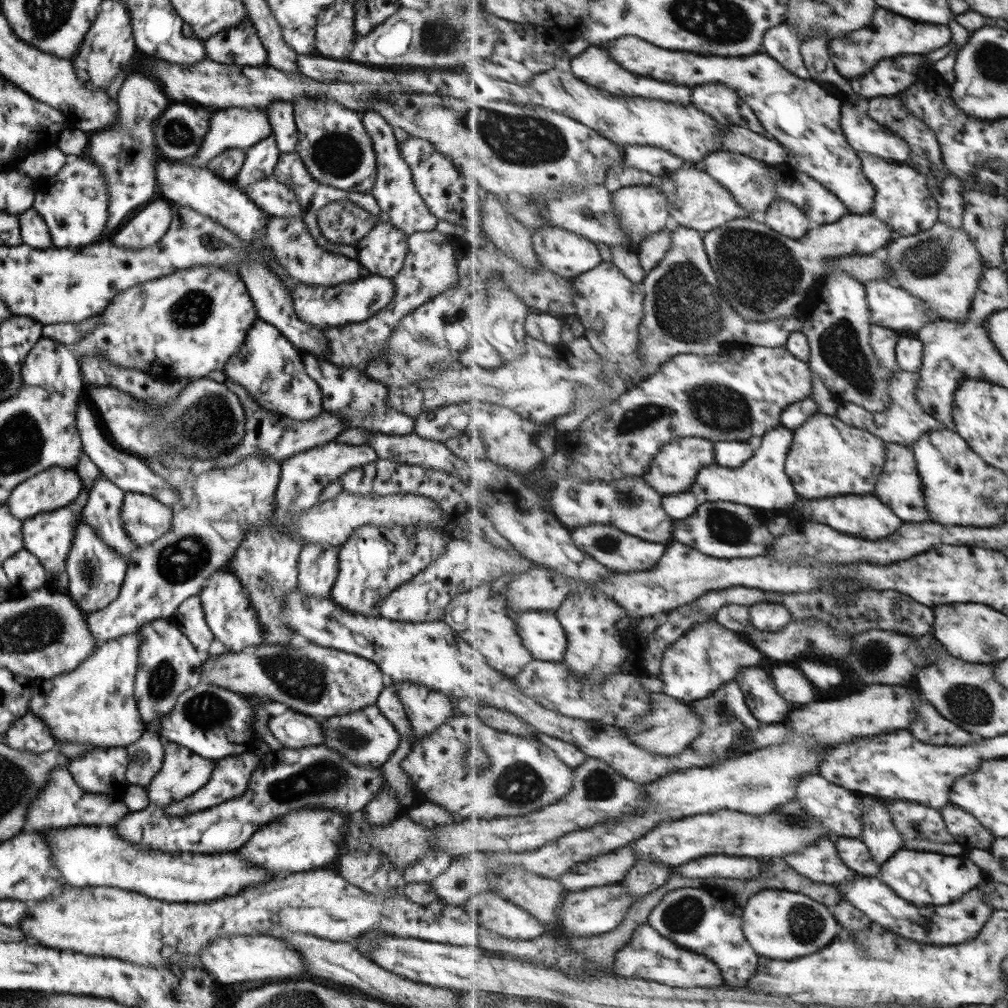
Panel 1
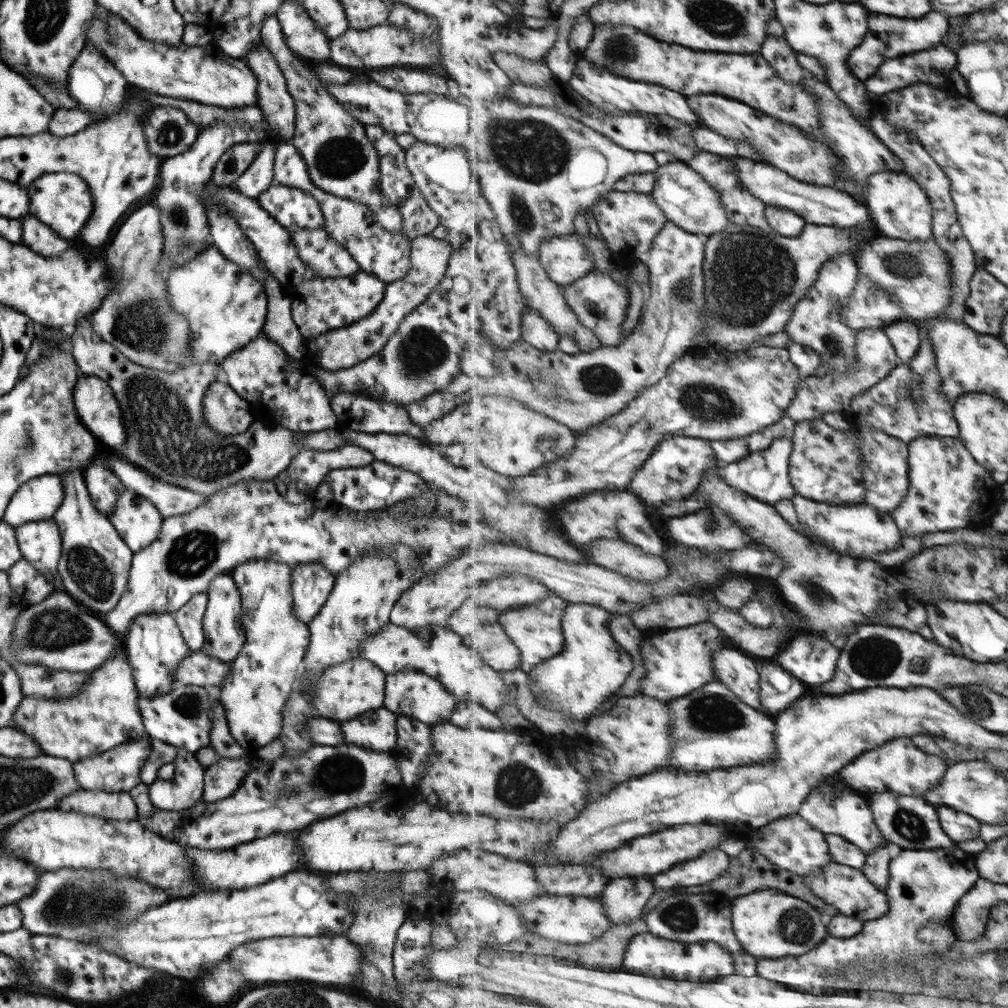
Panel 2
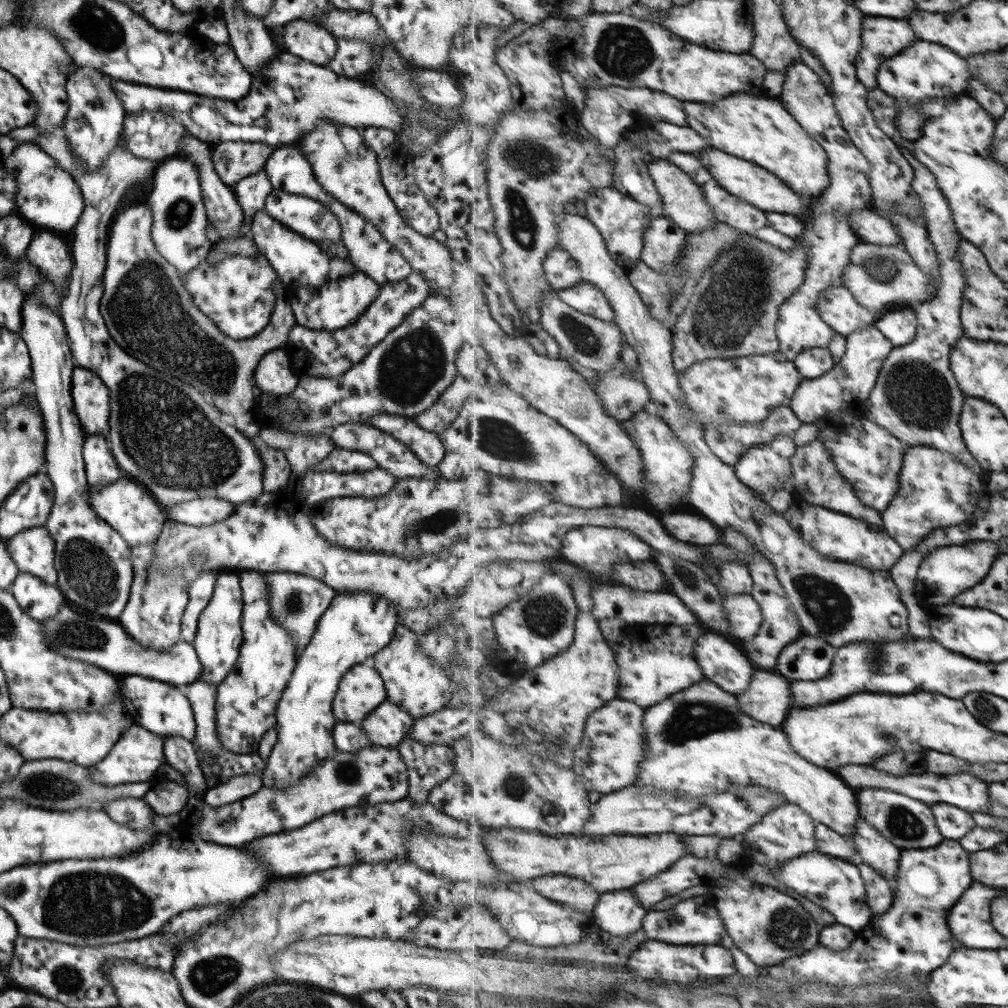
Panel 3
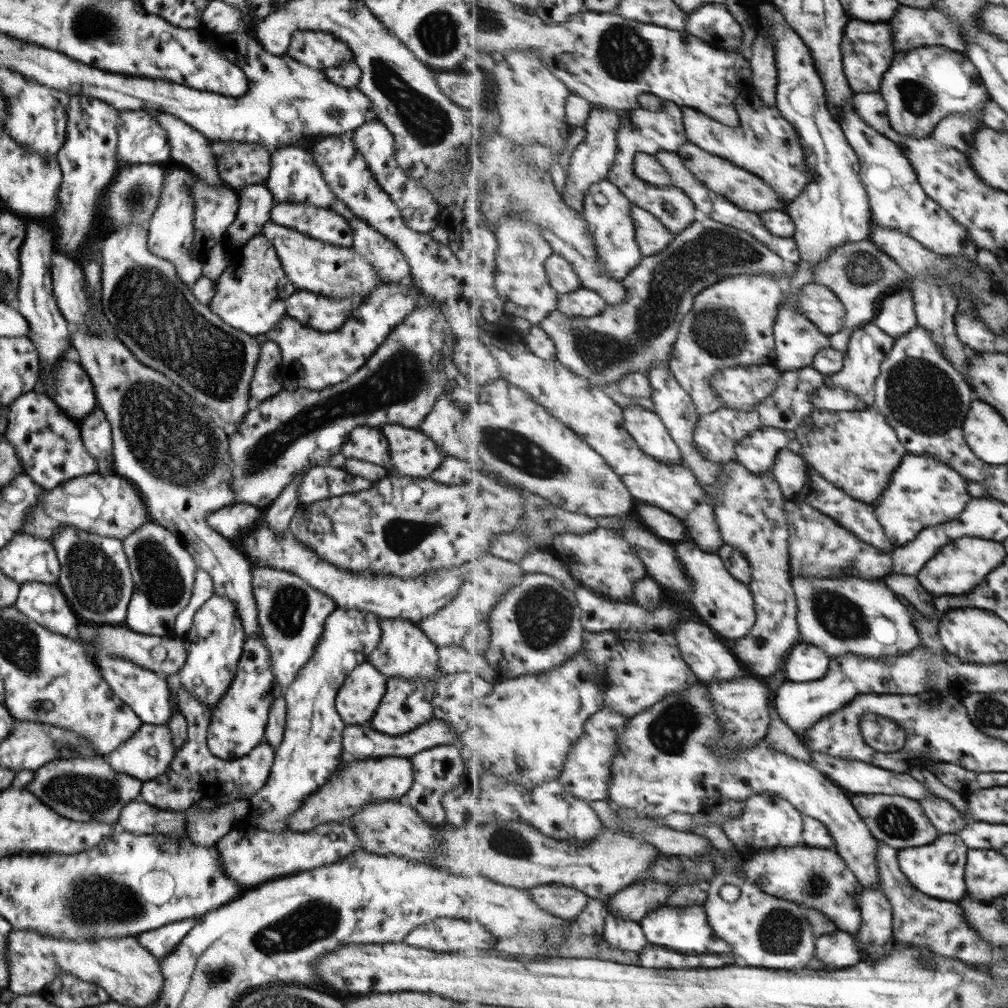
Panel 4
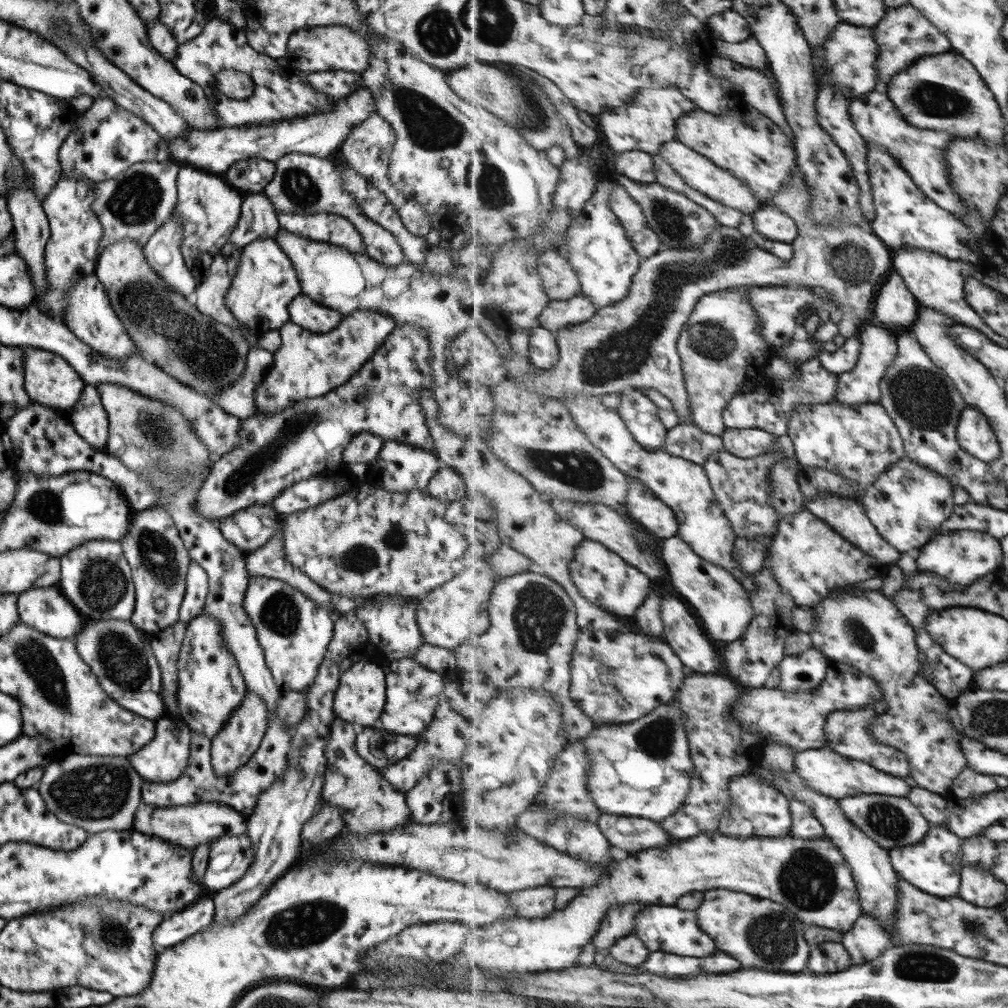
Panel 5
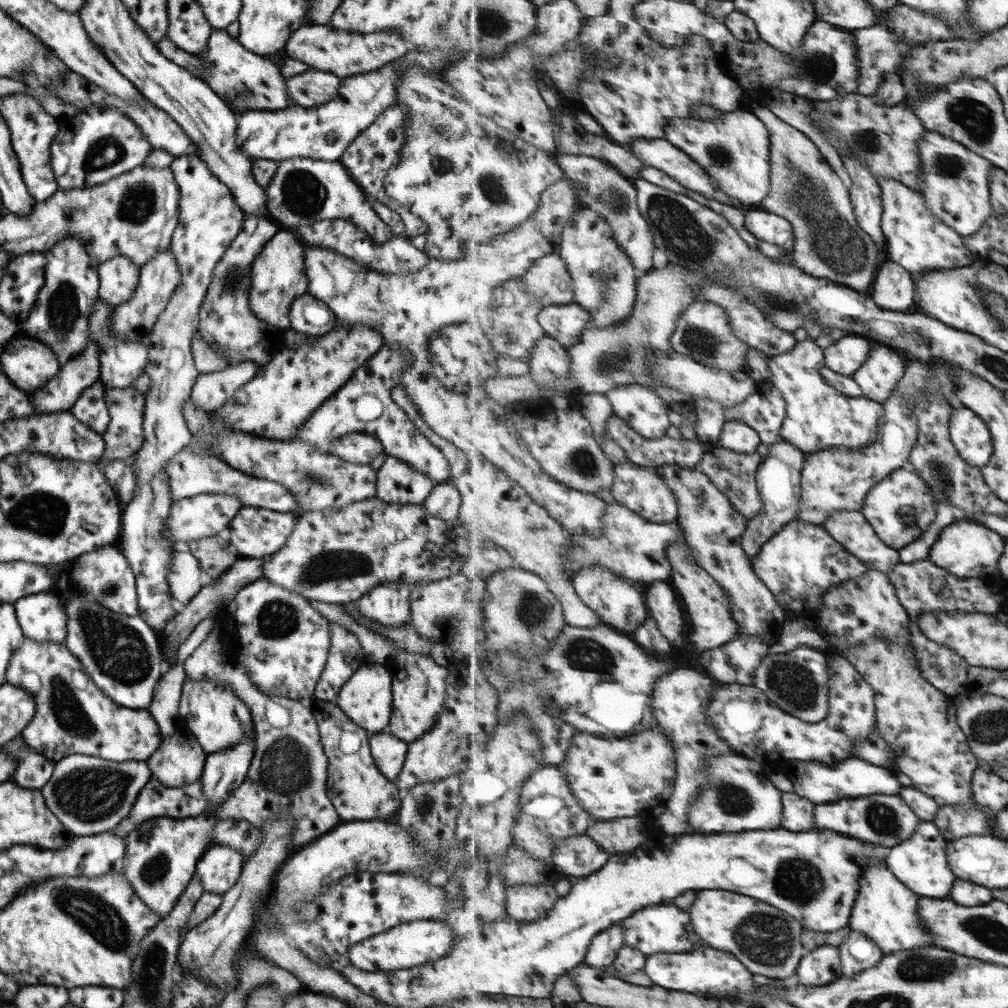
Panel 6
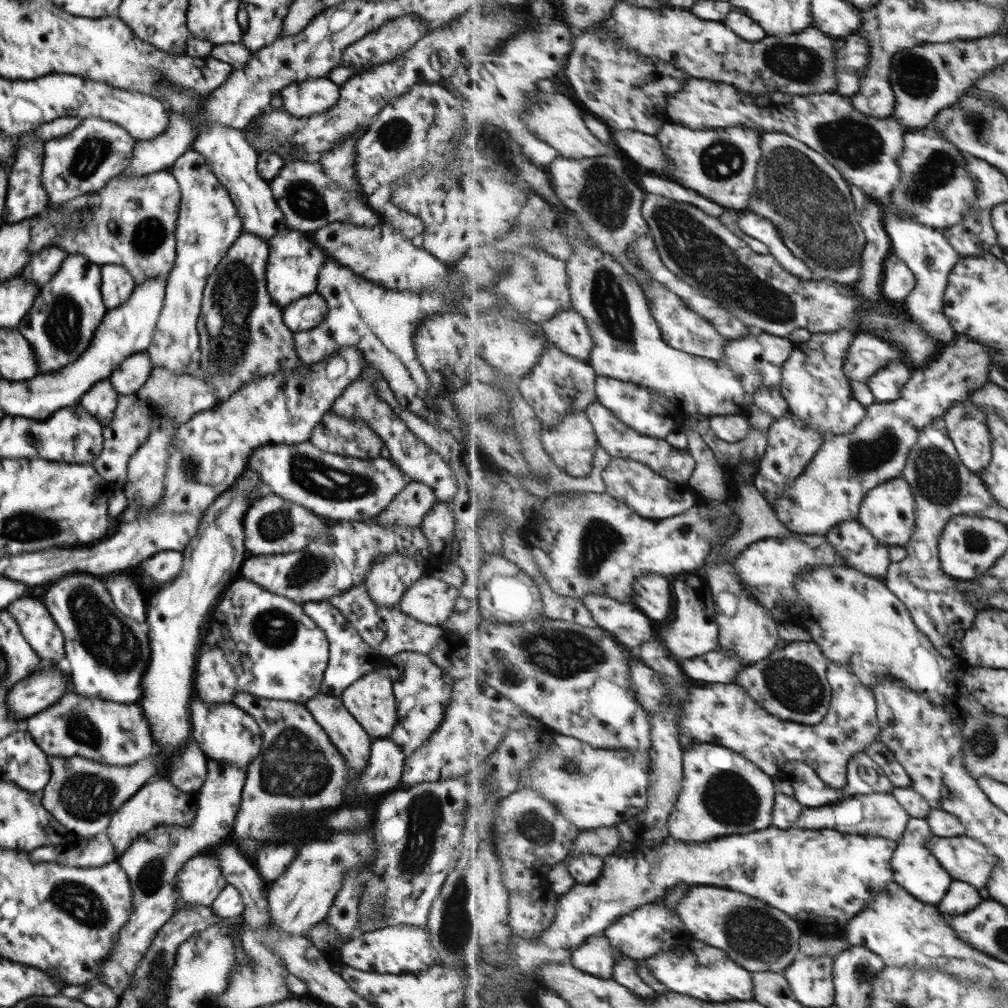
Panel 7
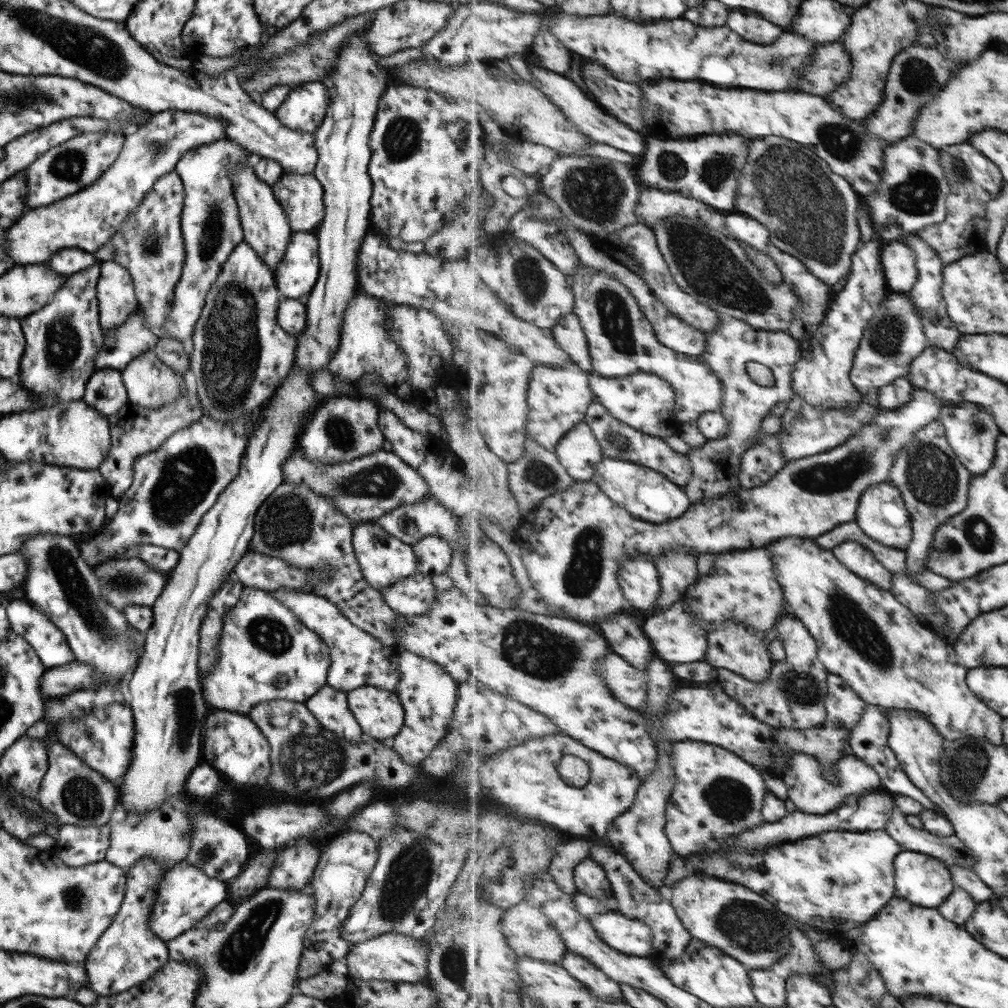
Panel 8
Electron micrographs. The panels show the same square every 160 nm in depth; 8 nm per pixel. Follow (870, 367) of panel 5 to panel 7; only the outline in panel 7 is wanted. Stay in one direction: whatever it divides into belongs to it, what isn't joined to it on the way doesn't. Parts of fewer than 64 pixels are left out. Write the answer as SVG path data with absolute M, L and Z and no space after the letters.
M893 360L874 374L867 384L878 403L887 403L901 398L901 391L911 377L911 370L903 362Z

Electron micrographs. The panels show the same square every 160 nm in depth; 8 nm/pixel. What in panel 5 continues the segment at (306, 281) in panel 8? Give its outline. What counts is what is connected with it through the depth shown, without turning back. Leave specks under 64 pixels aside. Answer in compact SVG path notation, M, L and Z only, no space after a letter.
M267 237L243 247L223 303L243 328L256 330L260 334L278 330L289 321L288 304L299 294L300 288L291 260L283 254L273 237Z

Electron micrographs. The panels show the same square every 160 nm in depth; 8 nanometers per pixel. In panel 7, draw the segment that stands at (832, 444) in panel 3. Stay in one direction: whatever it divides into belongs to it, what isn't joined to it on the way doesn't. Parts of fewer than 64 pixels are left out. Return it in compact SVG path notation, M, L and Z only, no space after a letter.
M858 322L848 323L839 332L827 334L827 340L809 340L797 346L797 352L792 353L789 360L784 364L784 382L780 386L781 393L791 412L801 417L805 425L811 425L820 430L829 439L835 435L849 434L856 429L856 426L868 415L868 408L856 399L850 379L845 374L844 366L848 357L849 347L861 332Z

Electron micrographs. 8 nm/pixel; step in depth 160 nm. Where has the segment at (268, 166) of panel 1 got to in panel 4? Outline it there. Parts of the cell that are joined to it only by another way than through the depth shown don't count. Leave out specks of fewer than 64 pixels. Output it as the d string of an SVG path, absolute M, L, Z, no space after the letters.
M250 184L236 192L238 209L223 237L239 251L252 236L259 235L262 226L270 220L274 200L263 184Z

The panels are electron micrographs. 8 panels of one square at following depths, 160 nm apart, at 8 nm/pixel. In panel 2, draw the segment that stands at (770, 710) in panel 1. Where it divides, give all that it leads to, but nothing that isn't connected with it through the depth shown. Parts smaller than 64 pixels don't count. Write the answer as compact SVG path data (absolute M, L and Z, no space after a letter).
M723 647L716 650L715 669L717 680L725 683L743 702L763 711L761 677L753 658Z

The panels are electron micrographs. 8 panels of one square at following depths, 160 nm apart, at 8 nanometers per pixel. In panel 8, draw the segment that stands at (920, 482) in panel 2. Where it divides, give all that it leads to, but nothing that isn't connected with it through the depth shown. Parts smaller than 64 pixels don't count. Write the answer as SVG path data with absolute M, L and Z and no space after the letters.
M886 481L873 485L862 493L856 521L869 538L885 546L907 551L913 541L912 515L899 486L893 482Z

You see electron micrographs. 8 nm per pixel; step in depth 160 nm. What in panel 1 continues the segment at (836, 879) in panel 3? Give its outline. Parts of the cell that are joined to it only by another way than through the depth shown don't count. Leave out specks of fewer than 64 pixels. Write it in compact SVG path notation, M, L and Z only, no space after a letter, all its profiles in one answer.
M858 875L857 880L838 886L842 898L848 900L865 913L876 927L885 928L893 933L937 946L959 945L980 936L981 930L991 920L995 908L988 902L987 894L975 888L960 901L943 906L915 906L912 902L901 898L881 877L867 878Z

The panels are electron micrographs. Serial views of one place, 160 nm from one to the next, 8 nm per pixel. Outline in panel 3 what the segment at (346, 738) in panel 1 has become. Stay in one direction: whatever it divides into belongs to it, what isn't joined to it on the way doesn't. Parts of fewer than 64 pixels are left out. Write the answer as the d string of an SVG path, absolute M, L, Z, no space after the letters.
M385 699L359 722L374 747L396 748L408 734L414 719L409 713Z

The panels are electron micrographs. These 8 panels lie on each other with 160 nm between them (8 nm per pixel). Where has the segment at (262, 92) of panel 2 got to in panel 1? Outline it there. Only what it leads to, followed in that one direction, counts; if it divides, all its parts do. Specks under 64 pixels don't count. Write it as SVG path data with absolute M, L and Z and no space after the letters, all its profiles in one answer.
M275 101L264 107L272 137L280 153L294 151L297 142L297 131L294 123L292 103Z

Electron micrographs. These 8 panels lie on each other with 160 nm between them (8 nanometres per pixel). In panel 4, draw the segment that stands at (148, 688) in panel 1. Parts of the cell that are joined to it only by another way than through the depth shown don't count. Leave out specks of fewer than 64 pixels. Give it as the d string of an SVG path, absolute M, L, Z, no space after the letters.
M153 520L121 541L132 576L133 590L123 622L129 630L154 637L174 631L175 615L188 603L196 564L178 539Z

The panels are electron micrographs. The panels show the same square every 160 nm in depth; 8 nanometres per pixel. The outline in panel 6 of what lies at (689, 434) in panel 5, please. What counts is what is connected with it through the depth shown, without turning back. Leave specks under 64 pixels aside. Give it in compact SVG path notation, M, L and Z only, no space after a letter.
M612 413L605 423L608 438L619 442L628 454L628 460L635 464L643 465L645 468L654 470L668 464L676 464L681 468L692 468L695 464L700 464L704 460L705 454L713 447L713 444L703 441L691 441L688 439L673 439L669 436L663 438L650 439L641 436L626 420L619 415Z

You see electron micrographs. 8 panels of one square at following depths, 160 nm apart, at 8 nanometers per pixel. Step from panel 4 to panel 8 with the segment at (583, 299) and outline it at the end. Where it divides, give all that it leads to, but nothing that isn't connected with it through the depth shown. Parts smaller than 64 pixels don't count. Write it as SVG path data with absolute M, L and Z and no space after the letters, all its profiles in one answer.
M573 312L565 316L550 332L553 334L554 340L563 347L563 350L577 365L589 373L593 371L588 336L577 313Z

